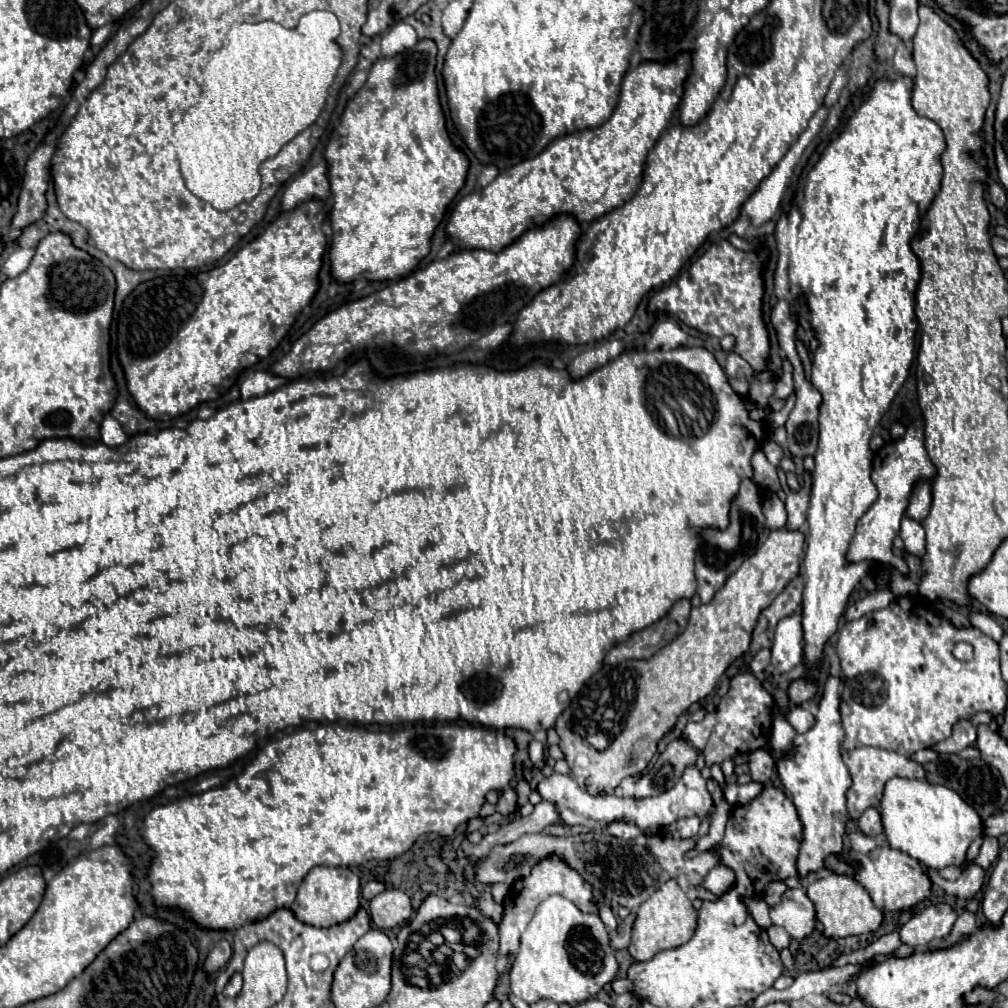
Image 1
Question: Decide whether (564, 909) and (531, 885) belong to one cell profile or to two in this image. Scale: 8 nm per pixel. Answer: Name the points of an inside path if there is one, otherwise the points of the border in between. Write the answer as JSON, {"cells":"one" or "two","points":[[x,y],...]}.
{"cells":"two","points":[[544,900],[548,896],[559,894],[571,900],[582,912],[599,913]]}

